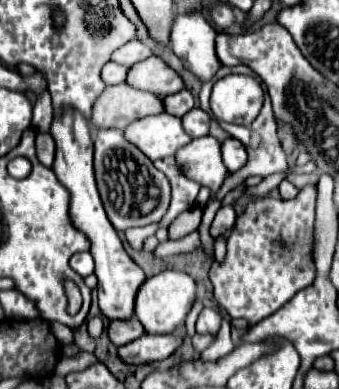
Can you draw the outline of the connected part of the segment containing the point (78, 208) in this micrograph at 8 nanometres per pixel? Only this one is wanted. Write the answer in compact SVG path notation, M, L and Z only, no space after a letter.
M73 110L63 112L59 118L53 118L51 122L51 136L57 144L57 154L53 162L53 172L59 178L59 182L69 190L71 204L69 204L69 216L73 220L73 226L81 230L89 242L91 242L91 256L95 260L95 276L99 280L97 292L99 292L99 308L109 320L127 320L133 316L135 296L139 286L145 282L143 270L131 260L131 256L125 252L121 238L117 236L117 230L111 226L105 208L99 198L99 190L95 184L95 172L93 172L93 140L89 134L87 120Z

